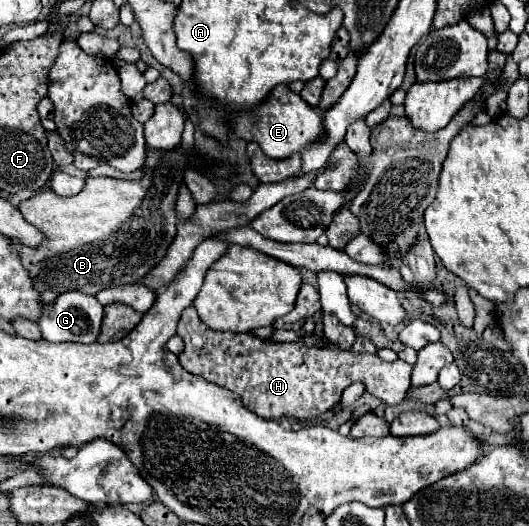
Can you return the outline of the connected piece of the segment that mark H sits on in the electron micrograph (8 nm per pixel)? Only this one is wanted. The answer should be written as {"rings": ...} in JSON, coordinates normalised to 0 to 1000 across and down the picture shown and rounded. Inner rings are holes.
{"rings":[[[357,582],[346,593],[335,635],[350,650],[350,662],[338,673],[338,688],[353,707],[452,749],[471,779],[478,779],[486,791],[505,795],[505,798],[527,798],[535,791],[561,795],[561,798],[603,795],[622,776],[641,768],[648,741],[667,726],[690,726],[694,745],[728,760],[739,772],[754,768],[777,734],[777,696],[762,684],[724,688],[713,673],[701,677],[701,673],[667,673],[664,665],[641,665],[622,646],[595,646],[592,635],[577,635],[565,650],[516,650],[516,646],[486,643],[478,635],[406,631],[406,627],[388,624],[376,612],[365,582]]]}

